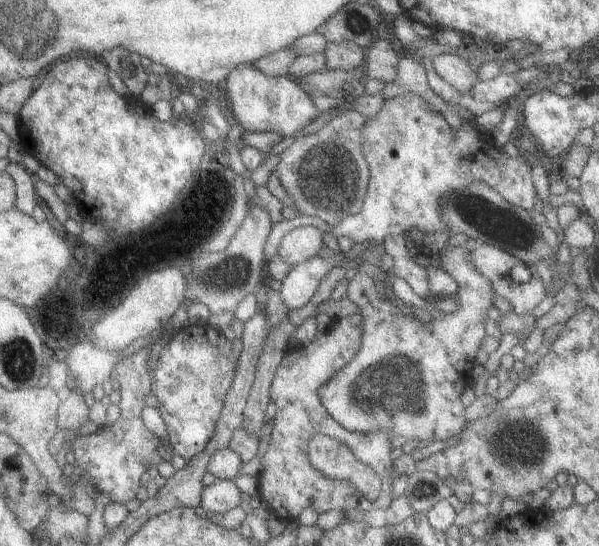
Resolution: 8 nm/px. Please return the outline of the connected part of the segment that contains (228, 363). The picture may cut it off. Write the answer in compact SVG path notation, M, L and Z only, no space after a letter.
M189 322L180 331L174 332L169 344L161 350L159 359L153 364L153 385L151 395L157 397L157 407L163 418L168 439L173 445L174 453L189 461L194 455L199 455L213 437L217 420L220 418L226 395L236 374L237 360L232 357L232 342L225 340L221 334L217 336L217 344L209 342L207 330L203 324Z

